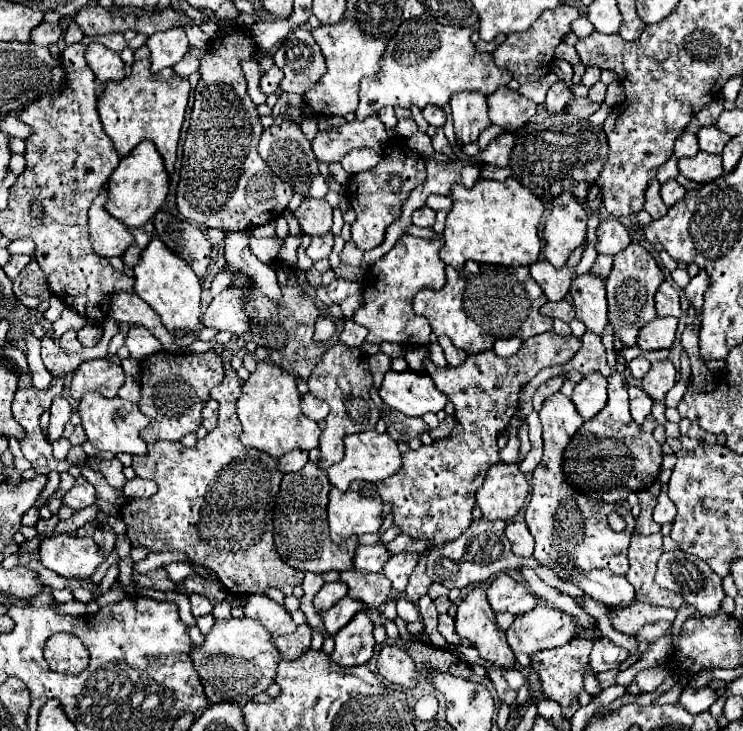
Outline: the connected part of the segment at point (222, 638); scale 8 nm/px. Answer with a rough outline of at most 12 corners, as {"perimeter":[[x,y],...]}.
{"perimeter":[[219,620],[191,654],[209,704],[247,704],[281,660],[255,620]]}

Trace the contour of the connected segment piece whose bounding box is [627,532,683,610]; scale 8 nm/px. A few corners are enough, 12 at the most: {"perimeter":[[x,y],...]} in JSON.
{"perimeter":[[633,532],[627,580],[635,598],[679,610],[683,596],[653,582],[663,536]]}

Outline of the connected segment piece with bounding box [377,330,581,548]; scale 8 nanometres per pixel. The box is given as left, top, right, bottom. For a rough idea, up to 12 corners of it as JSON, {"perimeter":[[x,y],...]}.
{"perimeter":[[551,332],[501,358],[423,368],[463,432],[403,454],[377,482],[395,524],[439,548],[473,520],[519,390],[569,362]]}

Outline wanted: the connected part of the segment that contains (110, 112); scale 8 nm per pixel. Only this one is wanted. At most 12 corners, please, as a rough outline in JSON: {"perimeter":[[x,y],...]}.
{"perimeter":[[149,60],[105,84],[97,112],[117,154],[151,140],[167,172],[189,80]]}

